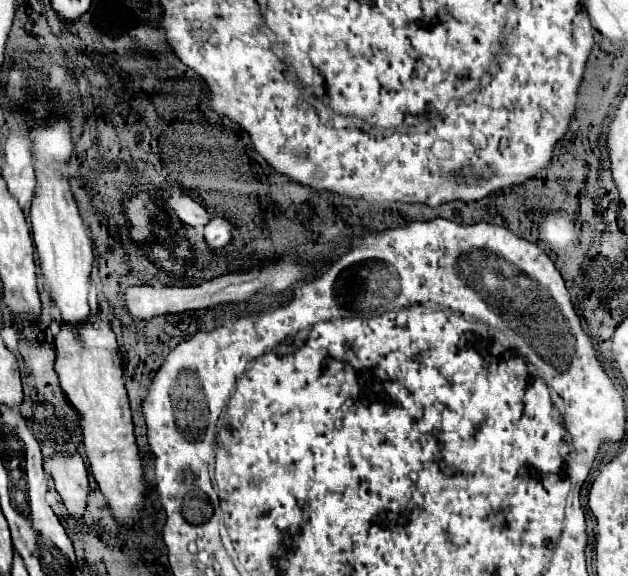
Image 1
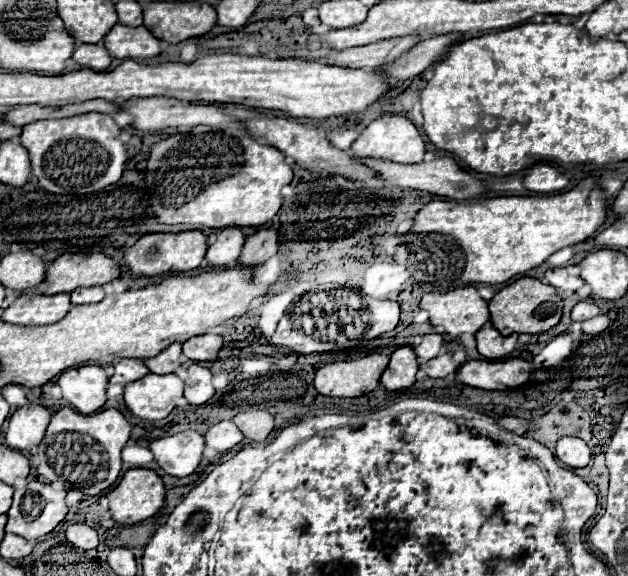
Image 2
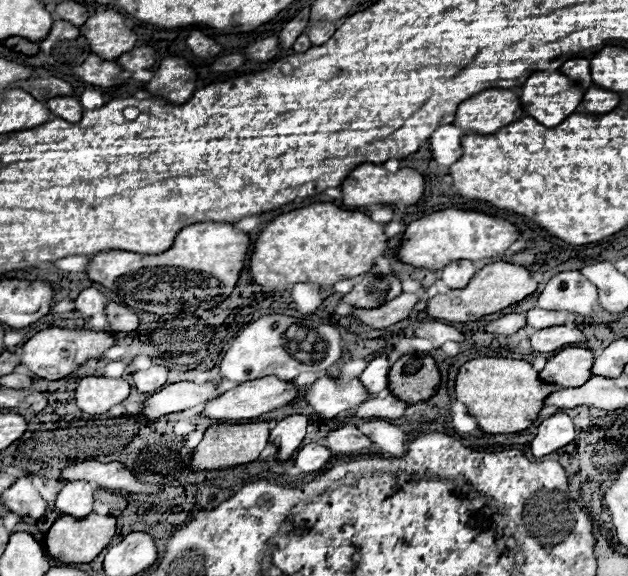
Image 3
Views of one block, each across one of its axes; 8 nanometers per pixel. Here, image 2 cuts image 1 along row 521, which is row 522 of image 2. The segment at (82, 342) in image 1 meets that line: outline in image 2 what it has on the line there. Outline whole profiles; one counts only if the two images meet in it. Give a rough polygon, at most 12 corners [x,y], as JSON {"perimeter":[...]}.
{"perimeter":[[126,470],[108,494],[118,524],[136,524],[164,506],[162,478]]}

